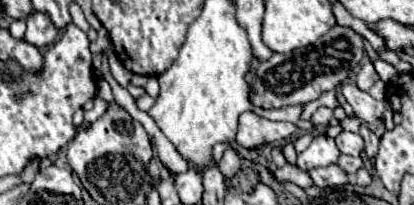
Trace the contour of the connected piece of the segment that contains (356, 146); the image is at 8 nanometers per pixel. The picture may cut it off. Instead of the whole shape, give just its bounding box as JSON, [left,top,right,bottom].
[336,132,364,156]

